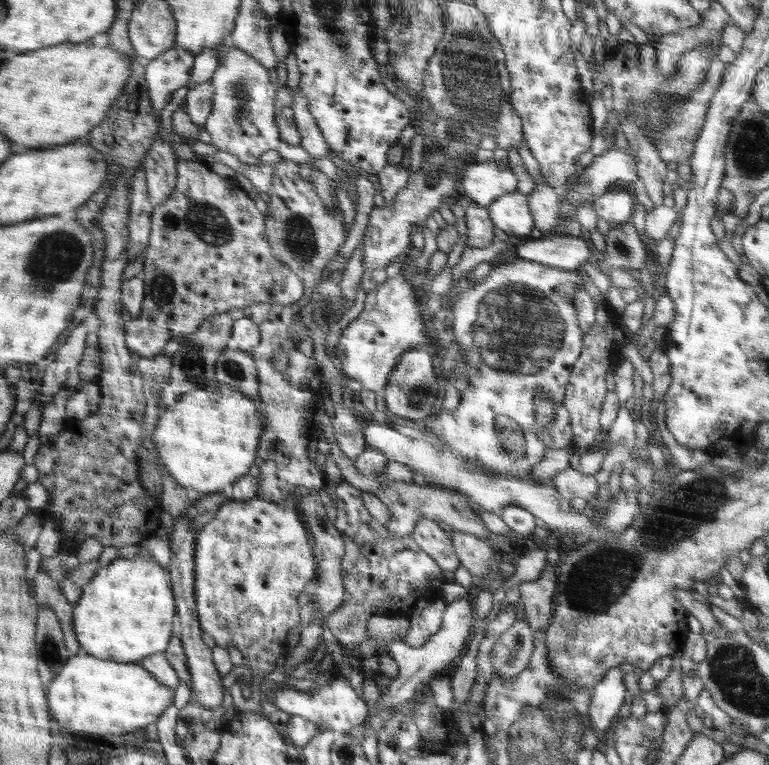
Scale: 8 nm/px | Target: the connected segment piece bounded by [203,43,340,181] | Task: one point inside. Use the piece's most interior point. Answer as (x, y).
(242, 122)

